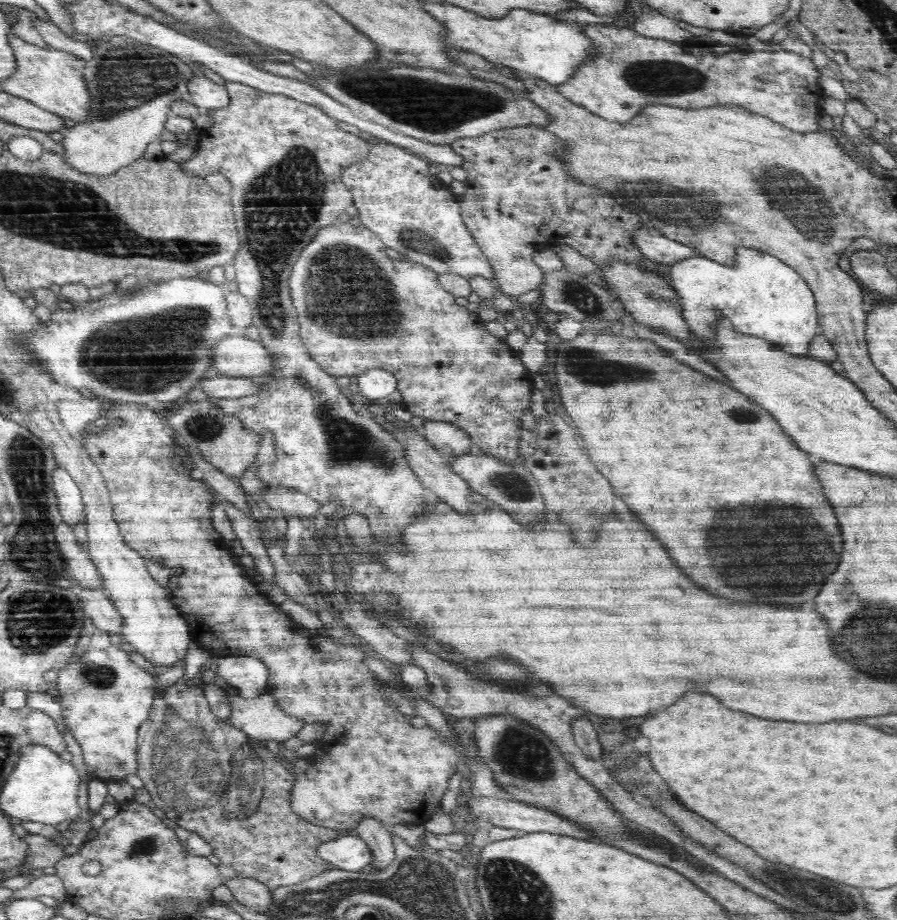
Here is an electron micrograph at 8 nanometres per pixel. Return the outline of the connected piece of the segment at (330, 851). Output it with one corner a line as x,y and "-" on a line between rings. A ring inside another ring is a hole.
347,833
320,844
317,854
332,868
344,871
366,871
373,864
372,851
355,833

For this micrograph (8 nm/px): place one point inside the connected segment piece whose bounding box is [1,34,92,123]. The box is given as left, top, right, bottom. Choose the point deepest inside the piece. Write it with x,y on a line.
53,80

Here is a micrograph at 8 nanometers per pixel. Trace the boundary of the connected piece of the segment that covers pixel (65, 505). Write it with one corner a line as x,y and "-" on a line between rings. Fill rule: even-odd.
56,467
52,473
53,487
56,495
58,509
62,521
68,526
76,526
80,520
84,520
84,501
82,501
82,491
72,480
68,471

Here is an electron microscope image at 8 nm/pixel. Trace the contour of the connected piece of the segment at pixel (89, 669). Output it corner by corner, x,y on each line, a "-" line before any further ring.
116,641
113,643
110,648
106,648
106,650
90,650
85,654
84,649
84,658
81,658
81,651
78,652
77,657
73,659
66,668
62,668
62,670
58,670
60,674
58,674
58,692
62,694
62,706
61,714
62,714
62,722
66,720
66,728
70,728
70,732
74,734
74,738
78,742
81,750
83,752
83,758
85,760
85,764
87,765
87,774
92,778
92,780
101,780
105,783
109,783
110,781
120,781
123,780
124,776
127,774
136,774
138,765
138,736
139,736
139,728
141,723
146,720
151,714
151,706
154,704
156,691
154,688
154,682
156,682
155,676
148,673
148,671
142,669
140,665
134,663
133,660
130,660
128,657
128,653
123,648
120,650
120,642

